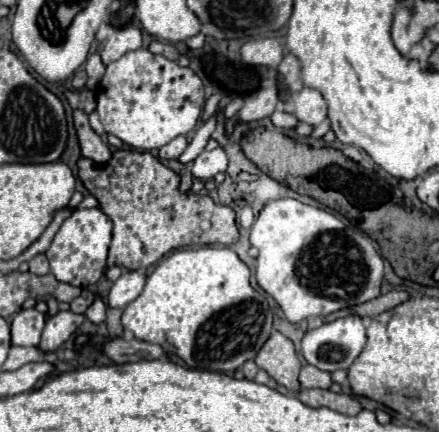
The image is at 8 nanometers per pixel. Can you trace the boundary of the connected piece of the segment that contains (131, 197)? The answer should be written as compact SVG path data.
M118 150L110 158L108 164L104 164L100 170L94 168L94 162L88 158L80 158L78 162L78 176L82 184L98 198L102 212L114 222L114 234L108 254L108 266L122 266L126 270L142 270L166 256L168 252L184 246L210 246L210 244L224 244L230 246L238 242L238 224L236 224L236 212L230 206L216 204L206 194L184 194L178 190L180 176L166 168L158 158L154 158L150 152L138 152L138 150Z

